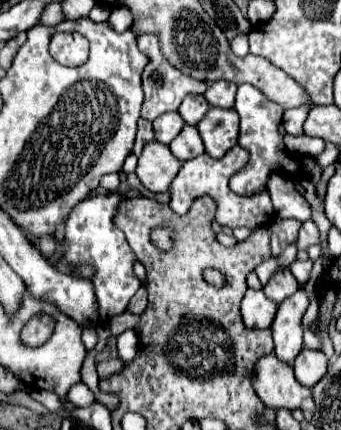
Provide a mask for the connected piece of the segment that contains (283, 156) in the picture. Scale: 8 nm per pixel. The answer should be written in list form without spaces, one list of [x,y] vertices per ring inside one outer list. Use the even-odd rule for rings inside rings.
[[[240,85],[238,87],[238,93],[236,93],[236,105],[234,109],[238,115],[240,115],[240,139],[238,139],[238,145],[248,149],[250,151],[250,159],[246,163],[244,169],[240,169],[232,179],[230,179],[230,189],[238,195],[254,195],[254,193],[260,193],[260,191],[266,191],[266,185],[268,185],[268,177],[270,173],[276,173],[276,171],[284,171],[284,173],[292,173],[294,177],[302,177],[304,175],[304,163],[302,161],[296,161],[296,159],[290,159],[288,157],[288,151],[286,151],[286,145],[282,141],[282,135],[278,131],[278,125],[280,125],[280,119],[282,119],[282,107],[274,101],[270,101],[268,97],[264,97],[256,87],[252,85]],[[288,165],[296,165],[298,169],[288,169]]]

